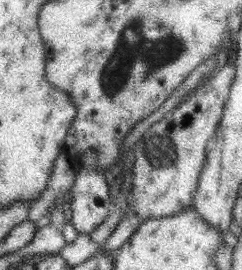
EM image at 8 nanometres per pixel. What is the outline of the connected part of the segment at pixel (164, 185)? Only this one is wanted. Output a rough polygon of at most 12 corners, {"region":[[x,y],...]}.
{"region":[[190,94],[134,148],[125,217],[192,207],[224,112]]}

